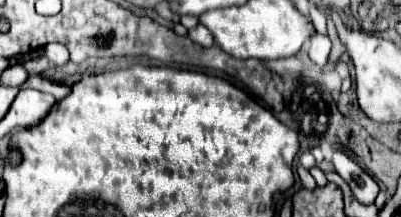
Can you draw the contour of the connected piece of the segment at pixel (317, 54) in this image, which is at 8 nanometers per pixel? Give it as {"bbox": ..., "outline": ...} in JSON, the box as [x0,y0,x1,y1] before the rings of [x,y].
{"bbox":[308,31,332,67],"outline":[[[316,31],[309,43],[308,55],[310,59],[312,59],[318,66],[323,67],[327,65],[328,56],[332,47],[328,36],[324,36]]]}

